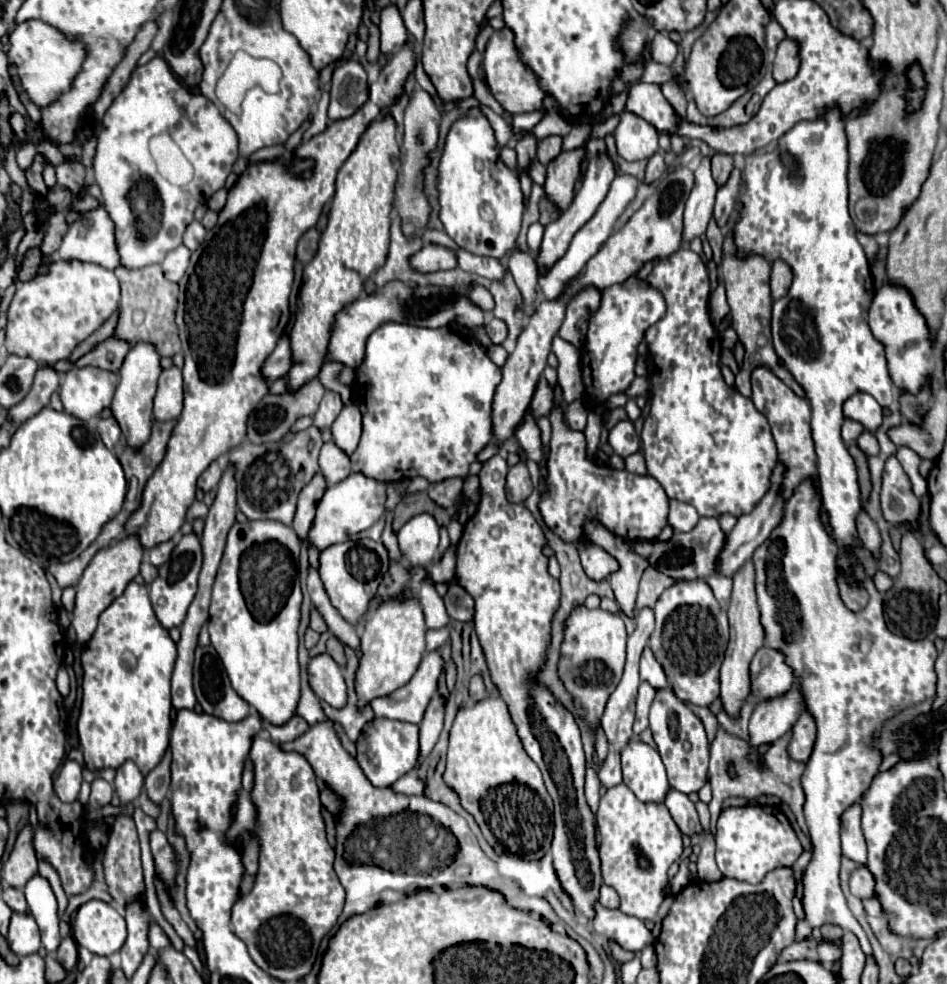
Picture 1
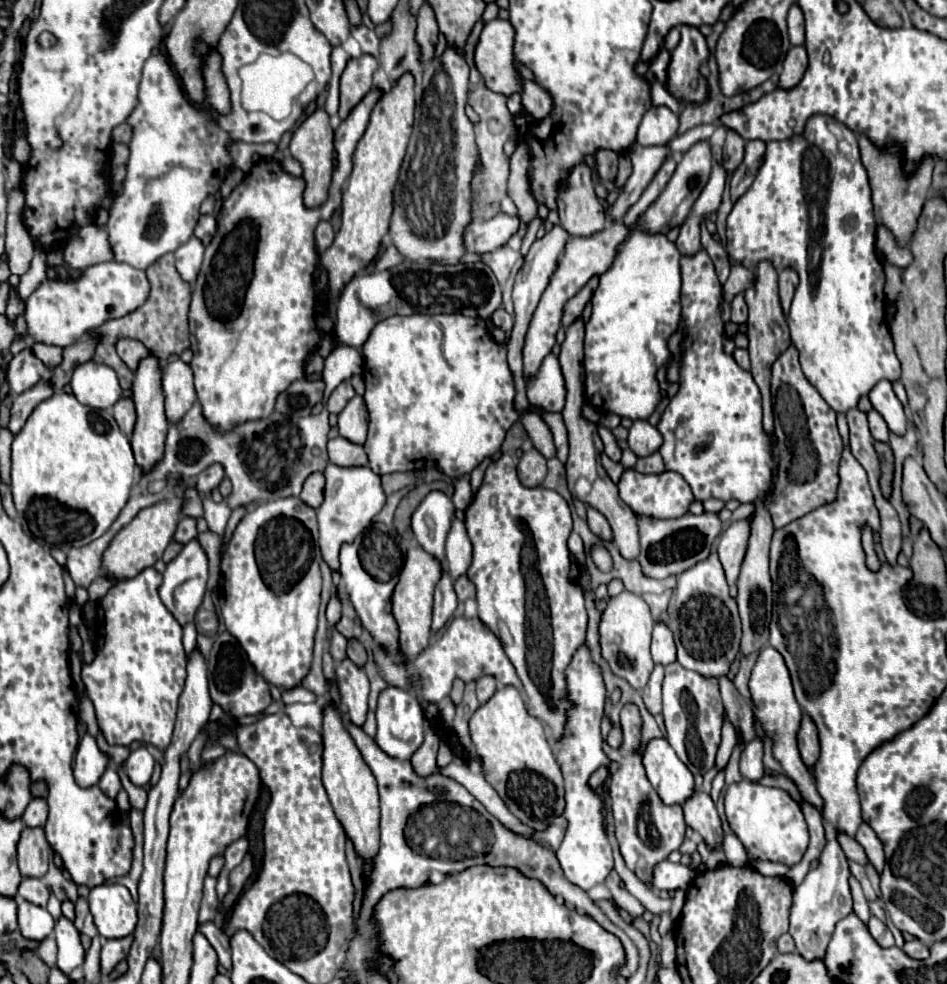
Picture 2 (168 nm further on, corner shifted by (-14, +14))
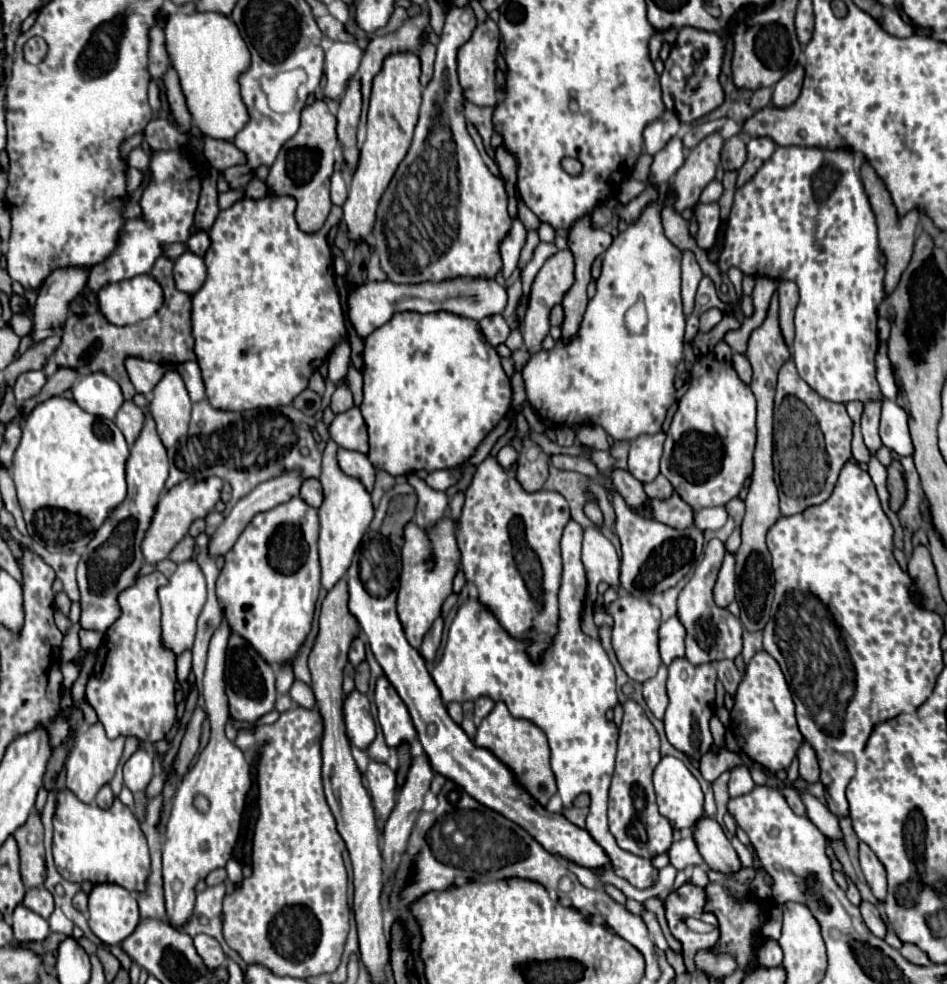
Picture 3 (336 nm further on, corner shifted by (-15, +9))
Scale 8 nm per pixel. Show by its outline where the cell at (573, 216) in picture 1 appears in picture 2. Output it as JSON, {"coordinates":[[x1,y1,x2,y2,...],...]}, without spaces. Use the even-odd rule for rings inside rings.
{"coordinates":[[555,226,551,232,547,232,541,240,535,240,529,254,525,256,525,264,521,266,517,278,515,278,515,286,513,286,513,304,515,304,515,316,513,316,513,330,511,330,511,336,509,336,509,342,507,342,507,364,511,368,511,374,513,374,513,380,515,380,515,410,519,414,525,414,525,412,537,412,535,408,531,408,527,396,525,396,525,376,523,376,523,358,521,358,521,350,523,350,523,342,525,342,525,334,527,334,527,328,529,328,529,322,531,322,531,316,539,304,539,298,543,294,543,290,547,288,549,284,549,278,551,274,555,272,557,268,557,258,561,256,563,248,565,248,565,242,569,240,569,234,563,230,563,226]]}

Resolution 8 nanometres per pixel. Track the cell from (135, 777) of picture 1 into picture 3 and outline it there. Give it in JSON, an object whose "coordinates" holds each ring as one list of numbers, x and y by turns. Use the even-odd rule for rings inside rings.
{"coordinates":[[138,749,124,765,124,785,132,793,140,793,150,783,152,771,154,771,152,757,144,749]]}

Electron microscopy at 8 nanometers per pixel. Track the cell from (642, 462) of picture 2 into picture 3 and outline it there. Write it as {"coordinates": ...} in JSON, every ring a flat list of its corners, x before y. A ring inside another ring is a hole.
{"coordinates":[[660,473,654,481,644,483,644,491,646,491,648,497,654,497,654,499,666,499,666,497,672,495,674,487,672,487,672,483]]}

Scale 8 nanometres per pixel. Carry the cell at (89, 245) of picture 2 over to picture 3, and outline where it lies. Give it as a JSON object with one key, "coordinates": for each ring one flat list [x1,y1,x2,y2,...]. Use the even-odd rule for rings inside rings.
{"coordinates":[[70,265,58,267,46,277,34,305,34,341,42,341,62,331,68,303,84,289,88,273,88,267]]}

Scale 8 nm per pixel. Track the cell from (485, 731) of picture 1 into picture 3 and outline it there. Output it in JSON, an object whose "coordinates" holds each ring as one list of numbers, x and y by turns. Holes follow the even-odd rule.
{"coordinates":[[498,701,492,709,492,713,488,717,484,717,484,721,478,727,478,733,474,737,474,743,478,747,484,747,488,751,492,751,512,773,516,783,542,807,548,805,550,797,556,793,556,781,554,781,554,773,550,769,550,749,548,749,548,741,546,735,540,727,536,727,532,721,528,719,516,719,510,715,506,703]]}

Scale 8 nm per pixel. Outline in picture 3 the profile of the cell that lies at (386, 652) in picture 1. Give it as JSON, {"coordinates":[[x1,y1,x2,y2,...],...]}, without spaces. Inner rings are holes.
{"coordinates":[[450,509,446,511,446,517,438,521,432,529,420,529,416,523,408,523,404,529,404,547,402,547,402,573,400,573,400,589,398,589,398,617,404,627,406,639,414,649,420,649,422,639,426,631,432,627,434,619,440,615,444,599,452,593,452,579,460,567,460,551,456,547,456,537,454,537,454,523,448,517]]}

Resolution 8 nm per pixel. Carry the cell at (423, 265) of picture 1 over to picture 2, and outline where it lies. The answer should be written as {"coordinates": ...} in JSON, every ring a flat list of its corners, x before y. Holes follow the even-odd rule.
{"coordinates":[[499,212,491,220,471,222,465,232,465,246,469,252,493,252,509,242,509,238,519,230,519,218]]}

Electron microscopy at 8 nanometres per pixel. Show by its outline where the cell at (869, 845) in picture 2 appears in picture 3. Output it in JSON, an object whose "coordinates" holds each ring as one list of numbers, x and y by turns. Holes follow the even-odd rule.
{"coordinates":[[860,843,860,867,862,867,862,873,868,881,874,897,878,901,884,901,884,897,886,897,886,869,866,843]]}

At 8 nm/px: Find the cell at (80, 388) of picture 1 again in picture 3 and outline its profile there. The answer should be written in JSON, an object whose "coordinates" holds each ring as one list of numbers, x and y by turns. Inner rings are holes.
{"coordinates":[[90,373,78,377,72,397,84,411,106,419,114,419,116,411,124,403,120,385,104,373]]}

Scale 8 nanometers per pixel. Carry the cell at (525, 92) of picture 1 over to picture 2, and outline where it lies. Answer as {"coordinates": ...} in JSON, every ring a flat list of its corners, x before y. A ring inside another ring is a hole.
{"coordinates":[[495,18,491,22,485,22,481,36,479,36,479,42,475,46,475,58,473,58,475,68,481,74,485,86,491,92,505,94,505,96,511,96,513,92,521,92,521,76,513,66,513,58,515,58,513,56,513,38,515,38,515,30,509,24,509,20]]}

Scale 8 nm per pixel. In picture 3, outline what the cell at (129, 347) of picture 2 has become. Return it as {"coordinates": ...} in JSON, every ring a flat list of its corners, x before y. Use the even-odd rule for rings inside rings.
{"coordinates":[[128,357,124,365,126,365,128,377,134,383,136,391,142,393,142,395,150,395,152,389,156,387,156,383,166,373,166,367,164,365,152,363,152,361,144,361,140,357]]}

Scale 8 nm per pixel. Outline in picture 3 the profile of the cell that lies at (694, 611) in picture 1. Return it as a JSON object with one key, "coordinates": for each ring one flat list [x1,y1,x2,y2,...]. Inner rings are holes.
{"coordinates":[[712,539,706,543,704,559,698,563,692,579,684,585,684,589,678,595,678,611,676,617,686,629,686,659,692,665,702,663,714,663,724,659,736,659,742,653,742,623,738,617,734,617,728,609,718,607,714,601,714,585,716,577,722,565,726,549,724,543,718,539]]}

